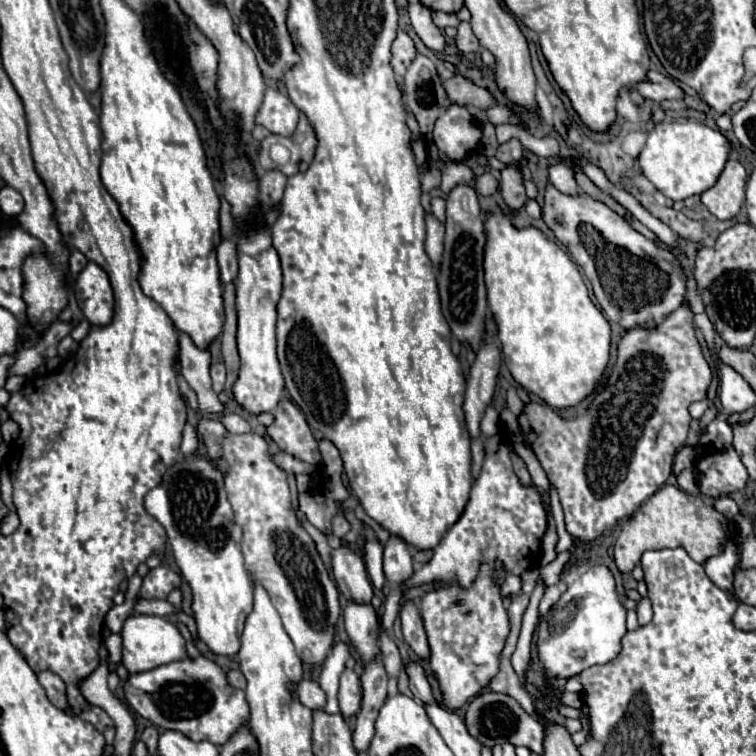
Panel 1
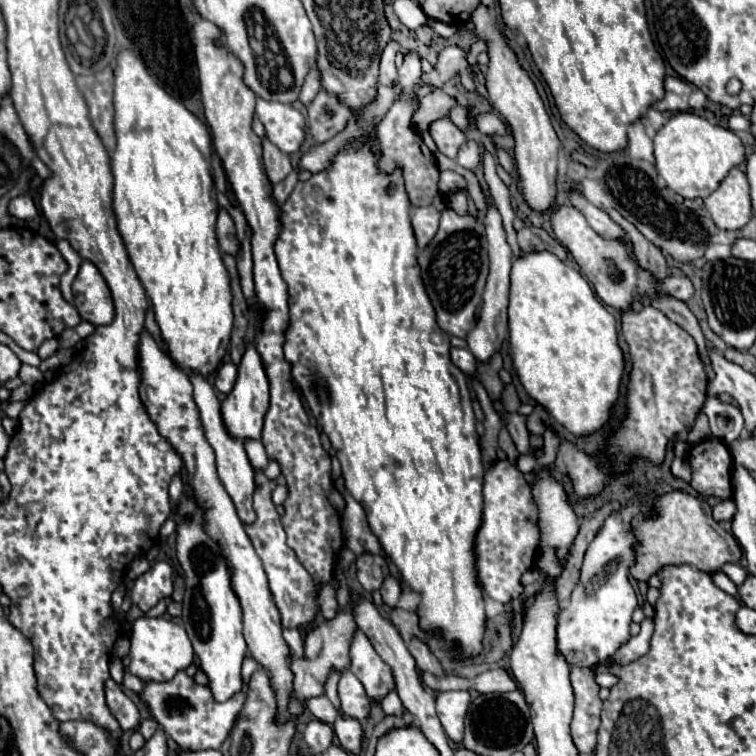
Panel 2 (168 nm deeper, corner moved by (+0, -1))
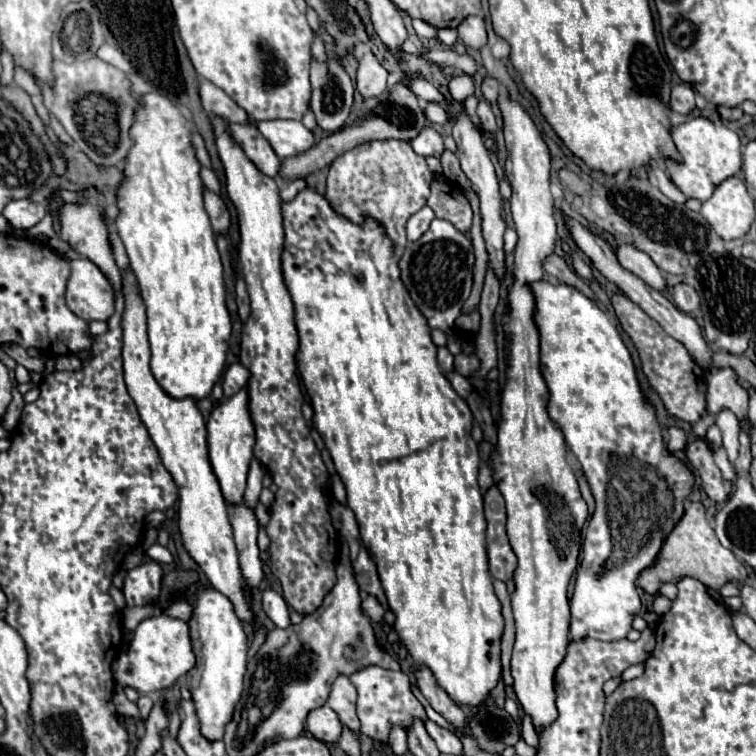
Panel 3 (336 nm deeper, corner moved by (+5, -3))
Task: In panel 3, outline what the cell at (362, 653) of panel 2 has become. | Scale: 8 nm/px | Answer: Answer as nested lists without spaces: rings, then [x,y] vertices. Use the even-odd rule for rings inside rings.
[[[369,665],[359,671],[355,671],[349,679],[353,679],[353,685],[357,689],[357,715],[361,719],[361,731],[375,739],[375,741],[387,741],[391,725],[409,727],[411,719],[427,719],[423,705],[417,701],[417,697],[411,691],[411,679],[403,671],[391,671],[383,669],[379,665]]]

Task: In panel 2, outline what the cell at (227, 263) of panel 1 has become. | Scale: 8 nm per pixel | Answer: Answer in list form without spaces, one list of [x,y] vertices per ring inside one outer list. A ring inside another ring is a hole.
[[[220,207],[220,211],[218,211],[216,235],[218,235],[218,243],[220,243],[220,249],[222,249],[222,253],[236,255],[236,251],[238,251],[238,239],[236,239],[234,221],[232,221],[230,213],[228,213],[226,209],[222,209],[222,207]]]

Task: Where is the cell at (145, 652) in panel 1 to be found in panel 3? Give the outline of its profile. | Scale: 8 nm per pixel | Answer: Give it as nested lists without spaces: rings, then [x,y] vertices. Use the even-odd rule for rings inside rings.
[[[167,615],[143,619],[131,639],[129,651],[113,663],[113,675],[119,687],[135,687],[139,693],[163,691],[171,687],[179,677],[183,677],[195,665],[189,627],[185,621],[171,619]]]

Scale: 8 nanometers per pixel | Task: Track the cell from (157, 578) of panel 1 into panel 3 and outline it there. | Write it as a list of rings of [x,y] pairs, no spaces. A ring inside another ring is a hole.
[[[147,561],[137,569],[131,569],[125,577],[123,595],[129,607],[143,607],[151,605],[159,597],[163,569],[157,561]]]

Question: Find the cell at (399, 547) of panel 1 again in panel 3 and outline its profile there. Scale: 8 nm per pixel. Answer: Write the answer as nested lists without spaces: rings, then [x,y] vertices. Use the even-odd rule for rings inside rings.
[[[369,595],[363,601],[363,611],[371,617],[371,621],[381,621],[383,615],[385,615],[385,609],[381,607],[381,603],[379,603],[379,599],[375,595]]]

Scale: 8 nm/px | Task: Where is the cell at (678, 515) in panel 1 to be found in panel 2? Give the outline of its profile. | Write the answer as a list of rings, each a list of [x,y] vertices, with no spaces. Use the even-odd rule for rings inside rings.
[[[674,491],[662,495],[654,503],[654,511],[656,517],[644,519],[642,515],[636,515],[632,523],[632,531],[640,541],[640,547],[636,549],[636,565],[630,569],[630,575],[636,581],[646,583],[666,565],[686,563],[704,573],[716,573],[724,563],[738,563],[742,559],[738,541],[712,519],[712,509],[706,501],[684,491]]]

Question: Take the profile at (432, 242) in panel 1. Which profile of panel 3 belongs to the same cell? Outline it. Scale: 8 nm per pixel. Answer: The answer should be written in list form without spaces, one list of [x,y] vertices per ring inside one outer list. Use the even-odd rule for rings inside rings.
[[[423,207],[415,215],[411,215],[409,221],[407,221],[407,239],[417,241],[429,229],[433,219],[435,219],[435,213],[433,213],[431,207]]]

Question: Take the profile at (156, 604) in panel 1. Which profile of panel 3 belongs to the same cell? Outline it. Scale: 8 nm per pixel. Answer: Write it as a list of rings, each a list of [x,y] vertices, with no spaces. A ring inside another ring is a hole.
[[[175,601],[165,609],[165,615],[173,617],[173,619],[181,619],[187,621],[189,619],[189,611],[193,611],[193,607],[187,601]]]

